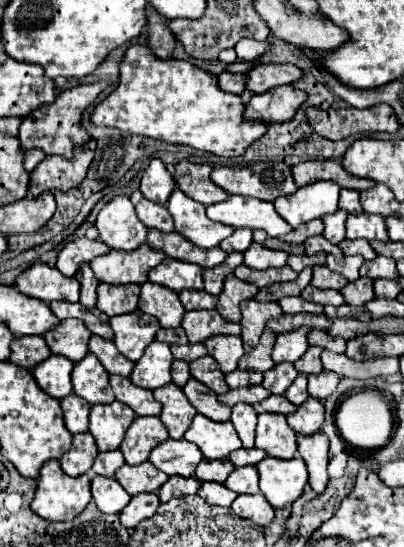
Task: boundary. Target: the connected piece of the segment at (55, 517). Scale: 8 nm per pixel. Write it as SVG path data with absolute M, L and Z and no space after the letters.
M48 460L40 468L40 480L32 500L32 510L52 522L64 522L78 516L90 502L90 478L70 478L62 472L58 460Z

